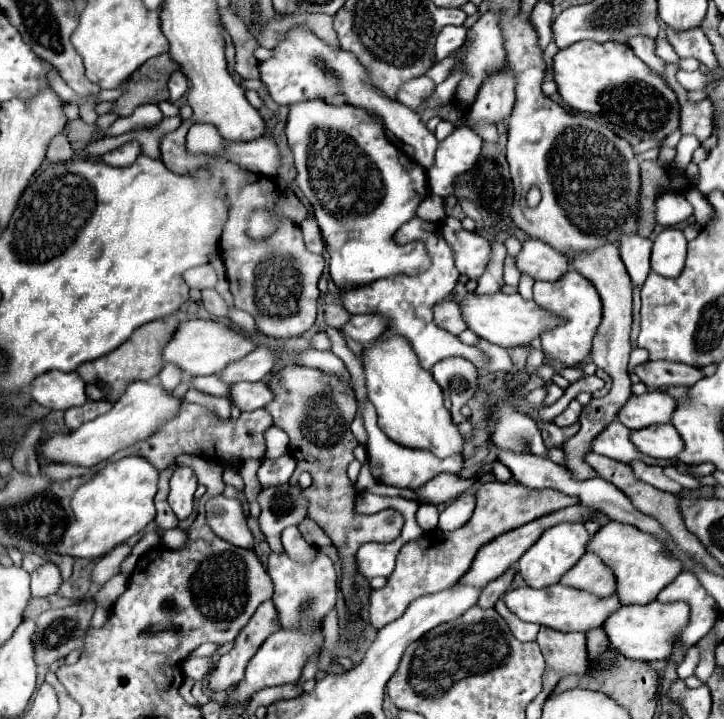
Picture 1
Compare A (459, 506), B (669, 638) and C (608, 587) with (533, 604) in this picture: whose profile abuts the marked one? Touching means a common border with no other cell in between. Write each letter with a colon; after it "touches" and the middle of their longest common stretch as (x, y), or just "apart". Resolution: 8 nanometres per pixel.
A: apart
B: touches (610, 615)
C: touches (586, 591)

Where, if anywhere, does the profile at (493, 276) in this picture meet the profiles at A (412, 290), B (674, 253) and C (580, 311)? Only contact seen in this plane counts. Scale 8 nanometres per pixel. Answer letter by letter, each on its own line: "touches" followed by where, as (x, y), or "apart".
A: apart
B: apart
C: apart

